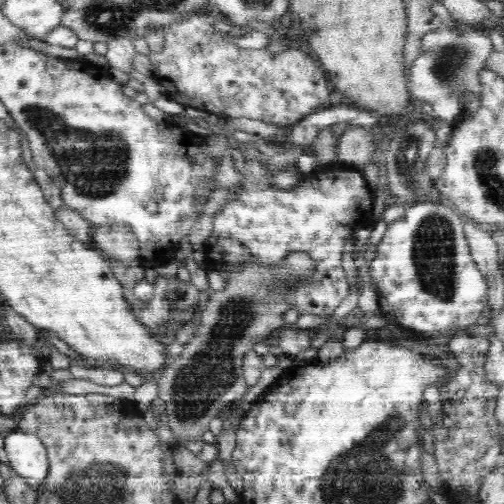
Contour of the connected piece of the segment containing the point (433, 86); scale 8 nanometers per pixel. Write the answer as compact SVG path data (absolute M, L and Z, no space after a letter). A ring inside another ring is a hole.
M461 25L456 30L441 27L424 34L421 54L409 69L409 79L414 82L412 100L428 103L446 124L452 124L458 110L462 110L462 96L466 91L473 92L481 100L480 72L488 70L485 63L494 47L480 27Z

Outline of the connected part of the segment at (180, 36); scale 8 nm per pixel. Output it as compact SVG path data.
M196 12L186 20L163 28L164 48L158 54L149 54L152 78L164 88L166 97L184 108L192 107L220 117L247 118L286 127L298 123L304 116L316 112L328 104L330 90L322 64L316 64L313 56L306 54L295 44L280 54L270 54L265 48L242 49L229 42L226 34L214 29L216 19L206 12Z

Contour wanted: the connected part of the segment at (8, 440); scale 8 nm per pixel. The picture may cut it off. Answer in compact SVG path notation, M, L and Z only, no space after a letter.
M8 430L4 434L4 448L13 474L44 482L50 465L46 446L38 436L20 430Z

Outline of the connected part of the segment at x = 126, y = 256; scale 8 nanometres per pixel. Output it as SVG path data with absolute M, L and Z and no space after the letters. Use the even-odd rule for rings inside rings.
M126 225L97 227L95 234L90 236L94 248L100 250L104 257L126 261L132 265L138 260L139 242L135 234Z

